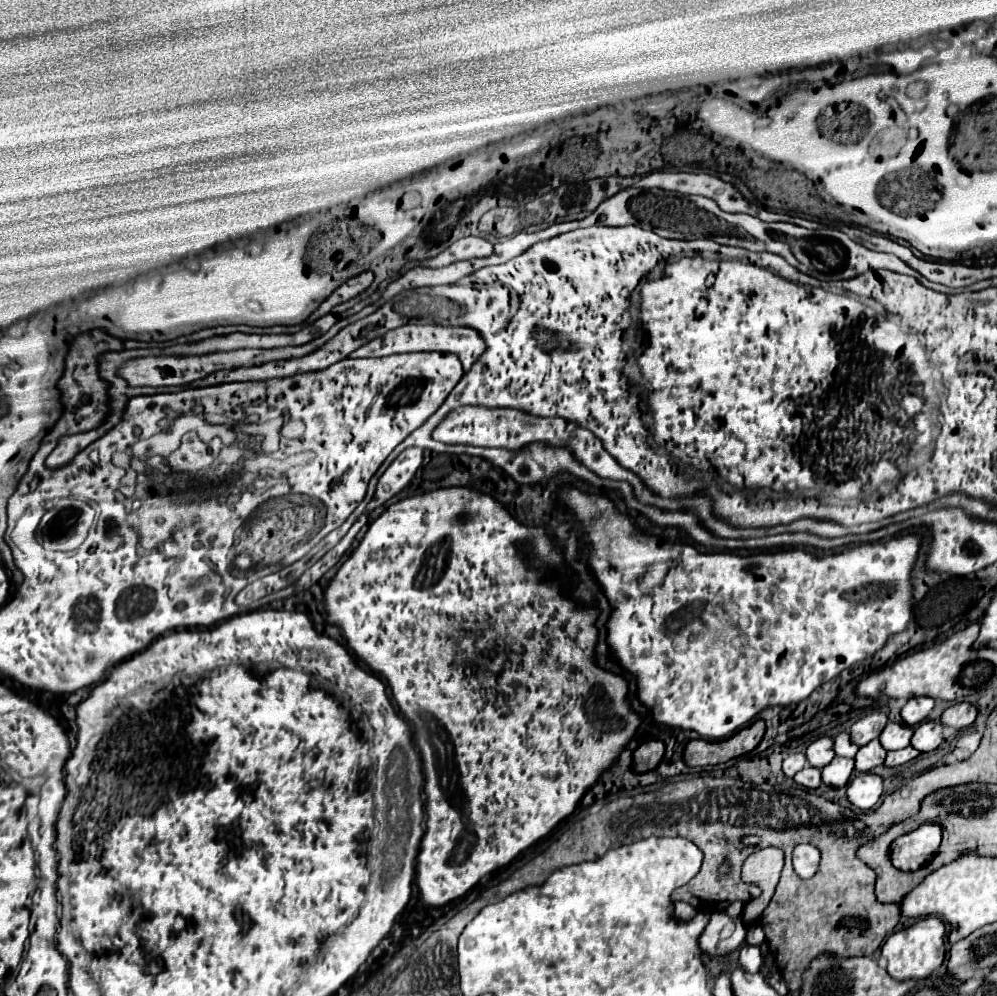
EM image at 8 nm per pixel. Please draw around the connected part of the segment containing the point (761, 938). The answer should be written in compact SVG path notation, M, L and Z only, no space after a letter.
M755 922L755 924L751 924L749 926L749 930L747 930L747 938L745 938L745 944L749 944L749 946L761 946L765 942L765 934L763 934L763 930L761 930L761 926Z

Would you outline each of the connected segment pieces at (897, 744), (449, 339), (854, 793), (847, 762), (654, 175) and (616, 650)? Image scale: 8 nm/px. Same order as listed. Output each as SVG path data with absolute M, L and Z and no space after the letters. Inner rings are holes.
M887 722L887 726L883 728L879 742L885 750L901 750L905 746L909 746L909 740L913 736L913 728L907 724L899 724L899 722Z
M407 324L407 326L395 328L393 332L387 332L385 336L369 340L369 344L363 344L361 348L357 348L357 352L351 352L349 358L391 356L391 354L401 354L401 352L457 352L457 356L461 358L463 370L469 372L469 368L479 360L479 356L485 350L487 350L485 340L473 328L467 328L467 326L441 326L441 324Z
M873 772L857 774L853 782L847 786L849 802L859 810L871 810L881 794L883 794L883 778Z
M835 756L823 770L821 770L821 778L827 786L831 788L843 788L853 772L853 758L839 758Z
M651 172L647 176L643 176L635 186L639 188L663 188L663 190L671 190L671 192L679 192L679 194L699 194L699 196L707 196L711 200L715 200L719 204L721 210L725 212L743 212L743 214L753 214L765 222L789 222L791 218L787 214L777 214L777 212L761 212L761 206L753 206L749 204L741 192L729 184L723 182L719 176L711 176L711 174L691 174L691 172Z
M903 536L903 538L893 538L887 542L863 544L853 550L845 550L841 554L833 554L827 558L815 558L803 550L791 550L791 552L779 552L779 554L755 554L755 556L743 558L743 556L735 556L734 553L704 554L697 552L692 545L684 544L681 551L671 559L673 566L666 578L649 596L643 596L635 582L633 584L623 582L621 572L613 568L603 548L593 546L589 566L613 606L613 614L607 622L607 642L611 646L611 652L623 668L627 668L631 675L636 676L637 698L653 708L653 720L659 724L667 724L671 728L695 730L699 732L701 738L716 740L733 735L733 732L737 732L737 724L741 724L743 728L766 707L775 706L775 704L787 706L791 702L799 702L807 698L819 684L835 678L841 670L849 668L851 664L861 662L867 656L875 654L887 642L889 634L905 630L911 620L909 572L917 558L917 550L919 550L919 540L915 536Z

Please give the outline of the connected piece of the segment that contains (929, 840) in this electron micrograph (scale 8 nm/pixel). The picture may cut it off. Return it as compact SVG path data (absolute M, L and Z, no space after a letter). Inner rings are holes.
M923 824L917 830L899 836L891 844L891 862L899 870L919 870L933 856L937 854L937 848L941 844L941 828L935 824Z

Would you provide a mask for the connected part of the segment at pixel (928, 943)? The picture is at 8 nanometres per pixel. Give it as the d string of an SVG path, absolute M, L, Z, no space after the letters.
M925 918L905 930L899 930L887 938L881 947L881 955L887 958L887 972L895 980L927 978L945 960L945 926L939 918Z

